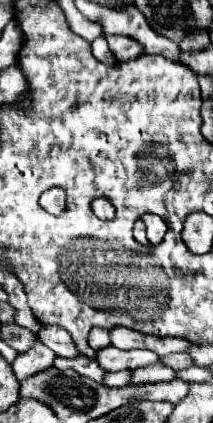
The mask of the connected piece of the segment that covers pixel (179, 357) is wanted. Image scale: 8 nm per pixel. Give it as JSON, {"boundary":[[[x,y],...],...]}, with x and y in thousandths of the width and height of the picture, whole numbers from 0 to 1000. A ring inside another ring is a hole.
{"boundary":[[[808,835],[808,839],[770,839],[770,844],[751,844],[751,858],[770,858],[779,868],[808,868],[817,877],[836,877],[836,872],[873,872],[873,868],[892,868],[892,863],[901,863],[892,839],[873,839],[873,835]]]}

